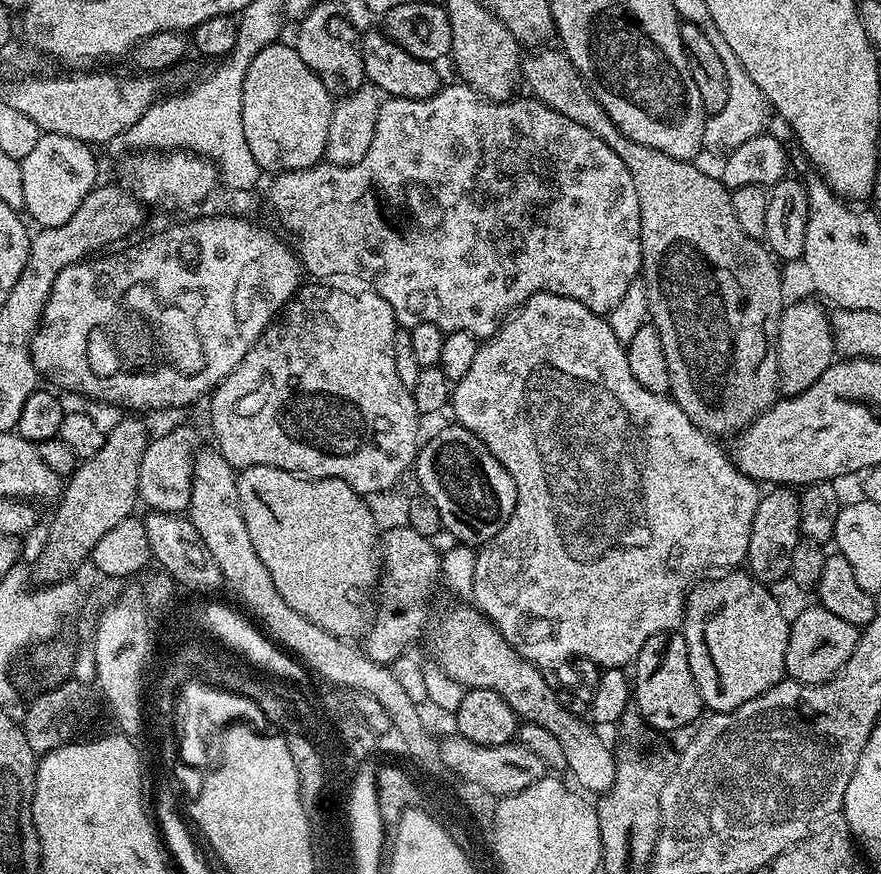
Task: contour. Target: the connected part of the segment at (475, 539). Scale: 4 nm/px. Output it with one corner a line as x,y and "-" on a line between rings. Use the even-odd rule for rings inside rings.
458,423
449,424
449,428
438,429
419,445
414,461
419,491
438,506
445,533
457,536
459,543
483,546
500,533
510,514
514,514
514,478
475,434

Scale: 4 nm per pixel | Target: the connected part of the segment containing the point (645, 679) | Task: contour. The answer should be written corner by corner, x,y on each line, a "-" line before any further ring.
683,631
654,634
654,638
647,640
646,646
642,646
636,655
635,668
634,708
649,729
676,732
679,728
691,729
701,719
700,691
690,670
690,654
686,650

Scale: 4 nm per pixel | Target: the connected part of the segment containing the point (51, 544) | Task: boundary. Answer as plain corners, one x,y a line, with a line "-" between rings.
132,419
136,420
118,421
112,433
109,431
105,435
102,450
98,450
94,458
77,463
76,472
67,477
62,495
55,505
56,514
52,518
52,529
48,532
48,545
36,560
34,580
37,585
57,584
60,580
69,579
72,571
91,557
102,534
114,530
118,522
137,511
135,508
140,495
138,470
142,466
142,454
146,454
150,433
140,421
143,419

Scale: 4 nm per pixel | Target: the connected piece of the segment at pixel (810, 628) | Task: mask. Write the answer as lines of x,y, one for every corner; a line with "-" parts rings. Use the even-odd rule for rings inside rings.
825,608
802,609
796,617
791,617
788,626
785,673
799,684
825,684
846,666
846,662
850,662
850,654
854,654
854,646
858,646
860,633
857,625
835,617

